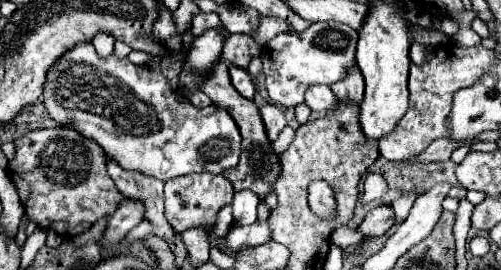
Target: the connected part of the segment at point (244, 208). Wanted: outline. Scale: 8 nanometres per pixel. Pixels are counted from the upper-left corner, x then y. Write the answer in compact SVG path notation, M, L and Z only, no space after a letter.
M241 190L233 198L233 224L235 226L247 226L257 220L257 204L259 198L255 192Z

